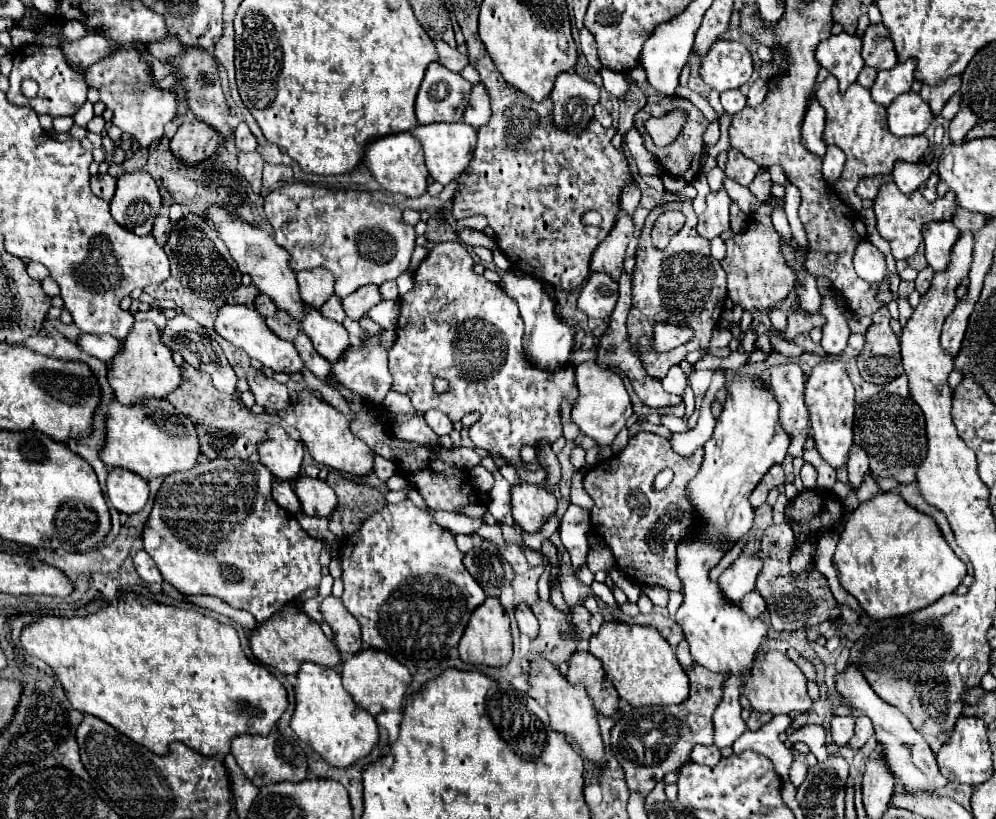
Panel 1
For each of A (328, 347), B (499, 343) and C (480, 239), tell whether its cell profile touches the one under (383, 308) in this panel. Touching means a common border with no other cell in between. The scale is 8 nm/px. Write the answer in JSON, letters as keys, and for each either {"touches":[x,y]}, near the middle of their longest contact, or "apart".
{"A":"apart","B":{"touches":[398,314]},"C":"apart"}

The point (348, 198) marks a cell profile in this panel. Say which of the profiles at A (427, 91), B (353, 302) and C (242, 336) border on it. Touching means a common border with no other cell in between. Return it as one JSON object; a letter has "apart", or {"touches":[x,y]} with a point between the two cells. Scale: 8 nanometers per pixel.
{"A":"apart","B":{"touches":[359,288]},"C":"apart"}

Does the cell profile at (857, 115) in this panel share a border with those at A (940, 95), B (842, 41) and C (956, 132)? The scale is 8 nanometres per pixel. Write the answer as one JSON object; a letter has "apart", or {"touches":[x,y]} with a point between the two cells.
{"A":"apart","B":{"touches":[838,83]},"C":"apart"}

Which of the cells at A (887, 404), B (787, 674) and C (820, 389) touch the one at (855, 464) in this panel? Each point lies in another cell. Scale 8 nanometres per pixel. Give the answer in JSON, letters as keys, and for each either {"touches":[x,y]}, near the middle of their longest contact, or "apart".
{"A":{"touches":[867,455]},"B":"apart","C":{"touches":[849,454]}}

